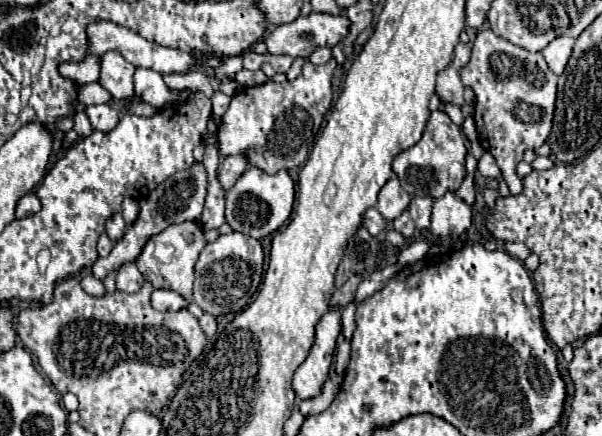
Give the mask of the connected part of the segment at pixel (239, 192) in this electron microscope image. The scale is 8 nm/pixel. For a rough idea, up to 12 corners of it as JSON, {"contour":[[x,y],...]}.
{"contour":[[258,167],[226,191],[226,223],[262,239],[292,213],[286,169]]}

